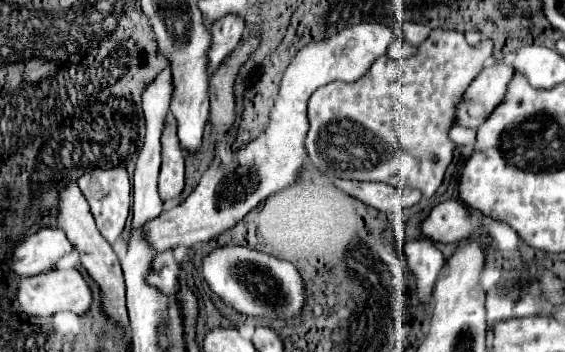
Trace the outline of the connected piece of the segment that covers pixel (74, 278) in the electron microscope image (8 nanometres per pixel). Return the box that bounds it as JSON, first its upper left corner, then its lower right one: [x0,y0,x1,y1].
[17,268,93,316]

